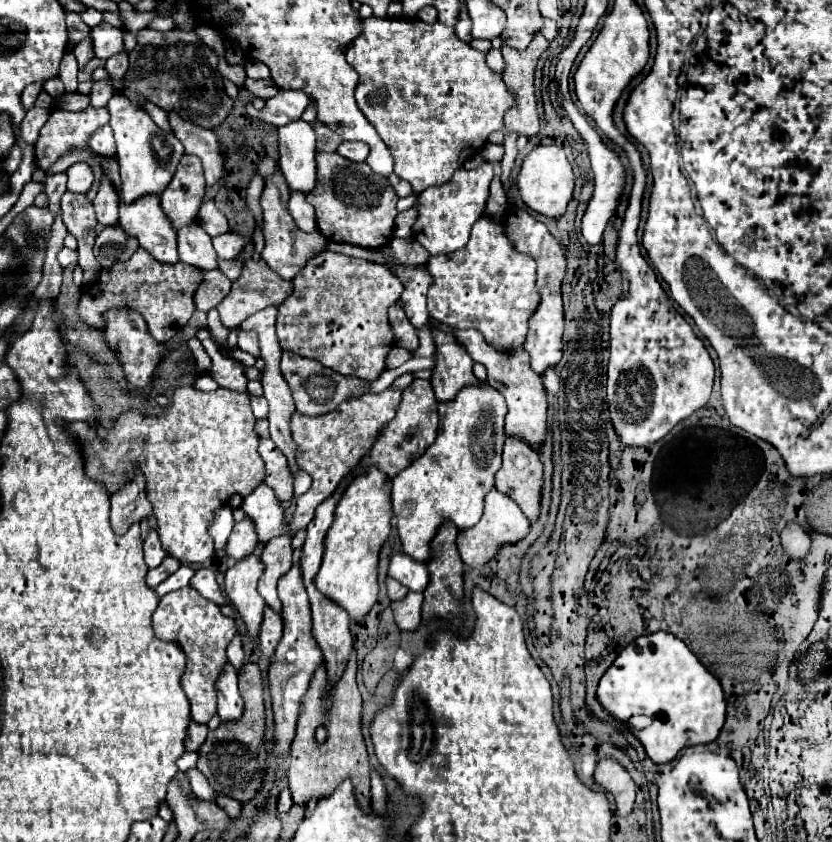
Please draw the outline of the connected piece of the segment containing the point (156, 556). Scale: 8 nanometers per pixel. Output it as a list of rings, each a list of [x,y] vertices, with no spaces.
[[[149,531],[149,537],[147,537],[147,541],[145,541],[145,563],[149,565],[149,567],[157,567],[157,565],[161,565],[161,561],[165,559],[165,551],[163,551],[163,547],[161,547],[161,541],[159,541],[159,535],[155,533],[155,531]]]

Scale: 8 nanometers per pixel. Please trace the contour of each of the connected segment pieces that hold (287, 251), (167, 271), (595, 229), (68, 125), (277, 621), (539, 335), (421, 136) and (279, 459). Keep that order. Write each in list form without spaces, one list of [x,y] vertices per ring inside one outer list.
[[[275,171],[271,177],[265,179],[265,189],[261,193],[263,235],[265,235],[265,249],[261,251],[261,257],[283,279],[293,279],[305,267],[305,263],[313,257],[313,251],[325,247],[327,239],[319,231],[303,233],[295,225],[295,221],[293,221],[293,217],[291,217],[291,213],[287,209],[287,201],[289,201],[289,187],[285,183],[285,177],[283,177],[281,171]]]
[[[139,249],[129,261],[117,263],[111,269],[103,269],[99,285],[95,281],[89,293],[81,293],[79,317],[87,327],[101,331],[101,313],[105,313],[105,309],[117,309],[117,305],[125,305],[125,309],[137,309],[137,313],[141,313],[155,341],[167,343],[193,315],[193,293],[197,291],[199,283],[201,269],[195,269],[187,263],[165,265],[153,259],[145,249]]]
[[[567,113],[567,115],[571,119],[571,123],[575,127],[579,127],[579,131],[581,131],[579,135],[587,143],[587,151],[589,151],[589,159],[591,159],[591,167],[593,167],[593,175],[595,175],[595,193],[593,193],[593,199],[589,201],[587,211],[583,215],[581,233],[589,243],[601,243],[603,231],[621,203],[621,195],[623,195],[623,187],[625,187],[625,167],[621,165],[617,153],[603,143],[601,135],[587,123],[587,119],[581,113]]]
[[[107,107],[71,113],[63,109],[53,109],[49,121],[43,125],[39,139],[35,143],[35,157],[39,169],[47,171],[63,153],[71,147],[89,147],[89,137],[95,129],[109,121]]]
[[[265,607],[261,631],[259,631],[259,637],[257,637],[259,651],[265,657],[273,657],[275,647],[277,647],[277,643],[281,639],[281,633],[283,633],[283,621],[281,621],[281,617],[271,607]]]
[[[513,209],[507,217],[507,235],[515,243],[517,251],[531,255],[537,261],[537,291],[541,303],[529,321],[529,333],[523,349],[531,355],[531,369],[543,375],[549,367],[555,367],[563,357],[563,301],[561,301],[561,281],[565,277],[567,261],[559,241],[547,231],[547,227],[533,219],[525,209]]]
[[[369,17],[363,19],[363,35],[349,43],[345,55],[347,63],[359,73],[359,85],[355,89],[357,105],[389,147],[395,159],[395,173],[411,183],[413,193],[447,183],[467,159],[467,149],[469,157],[477,153],[489,133],[503,129],[503,115],[515,105],[501,75],[487,67],[485,55],[463,43],[455,35],[455,29],[443,23],[427,25],[419,19],[411,21],[405,17]]]
[[[257,421],[255,425],[261,441],[259,441],[259,455],[265,461],[265,483],[275,491],[275,495],[281,501],[291,501],[293,499],[293,473],[289,469],[287,457],[273,445],[269,437],[269,425],[267,421]]]

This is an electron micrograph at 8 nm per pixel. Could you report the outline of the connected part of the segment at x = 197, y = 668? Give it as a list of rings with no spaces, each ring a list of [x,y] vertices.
[[[183,587],[161,597],[161,605],[153,613],[153,629],[159,639],[175,641],[183,649],[187,669],[181,685],[189,697],[193,721],[207,725],[217,713],[217,689],[213,689],[213,681],[217,681],[217,673],[221,673],[221,665],[227,661],[225,649],[237,631],[235,621],[225,617],[215,603],[201,597],[197,589]]]

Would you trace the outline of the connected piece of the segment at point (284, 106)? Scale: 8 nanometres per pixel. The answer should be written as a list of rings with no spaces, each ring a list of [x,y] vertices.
[[[281,89],[275,97],[267,99],[265,107],[261,110],[256,110],[252,103],[246,105],[246,113],[250,117],[263,119],[265,123],[271,123],[275,127],[287,125],[291,121],[301,119],[301,115],[305,113],[309,105],[309,97],[301,91],[285,91]]]

